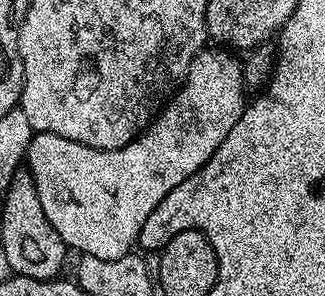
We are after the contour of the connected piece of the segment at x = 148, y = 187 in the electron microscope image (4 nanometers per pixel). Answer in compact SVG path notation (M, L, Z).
M206 48L197 53L180 90L162 106L160 114L146 130L123 148L100 150L67 140L67 136L55 136L51 132L34 133L27 151L27 169L35 180L47 220L51 220L55 232L59 232L70 251L77 250L78 255L98 257L103 261L117 260L130 253L137 246L137 237L147 216L155 212L155 204L162 202L171 188L183 184L183 180L203 168L219 144L227 140L227 132L235 128L247 105L247 83L242 59L228 49L213 49L217 50Z

